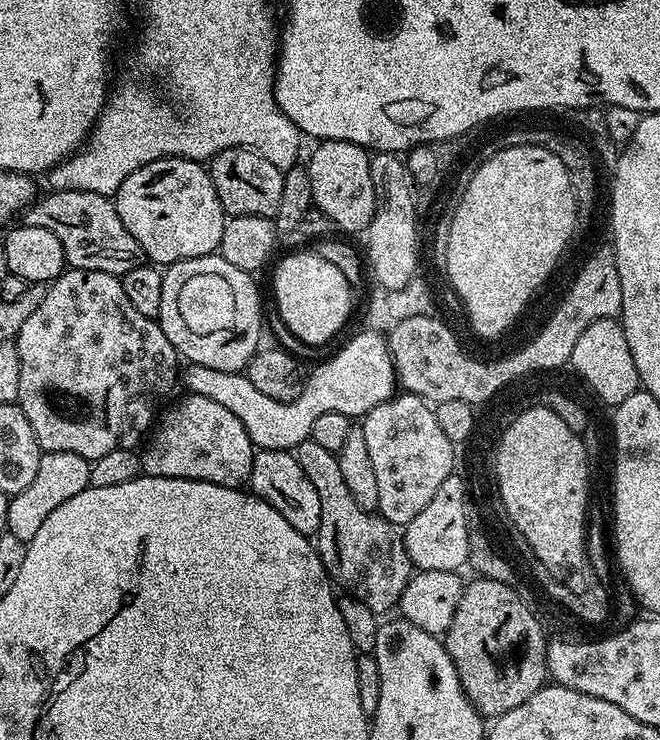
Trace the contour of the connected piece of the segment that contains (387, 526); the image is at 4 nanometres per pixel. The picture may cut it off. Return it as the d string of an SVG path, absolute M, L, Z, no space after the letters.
M309 438L295 448L294 455L302 470L306 470L306 478L314 482L314 490L318 490L318 499L322 501L322 518L314 543L329 576L341 589L344 587L352 592L353 598L361 600L370 611L388 612L391 608L393 611L414 571L406 554L401 529L354 502L346 481L342 479L337 453L325 450Z

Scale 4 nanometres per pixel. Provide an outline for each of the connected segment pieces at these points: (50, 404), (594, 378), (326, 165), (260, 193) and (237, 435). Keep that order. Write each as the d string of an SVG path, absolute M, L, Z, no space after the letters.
M68 268L61 272L60 277L48 284L46 298L42 298L42 306L38 306L38 310L34 310L34 314L30 314L26 322L22 322L18 334L14 337L14 343L18 350L18 403L26 418L30 418L30 426L34 426L34 434L44 452L69 452L91 462L102 458L102 454L110 454L110 450L136 448L145 439L146 433L157 419L158 409L161 407L160 399L171 390L172 383L175 380L177 383L178 380L178 368L176 372L178 353L170 338L166 338L166 334L153 317L141 314L131 304L130 298L126 298L121 277L111 276L98 270Z
M619 319L599 320L586 326L586 330L582 330L582 338L578 338L578 343L574 345L570 368L596 391L598 399L605 400L609 406L626 402L626 398L641 387L640 375L634 366L634 354L630 354Z
M326 140L315 146L312 157L306 161L313 205L326 213L341 233L363 233L370 226L376 209L374 182L370 182L369 153L345 140Z
M227 148L212 157L210 171L218 202L228 216L275 217L278 202L282 202L284 172L274 162L262 158L253 148Z
M184 394L181 400L166 408L159 413L158 423L151 433L152 441L150 436L143 445L143 475L186 478L227 488L240 488L243 480L245 483L251 477L252 439L246 434L246 426L242 426L240 419L230 414L226 406L218 406L211 398Z

